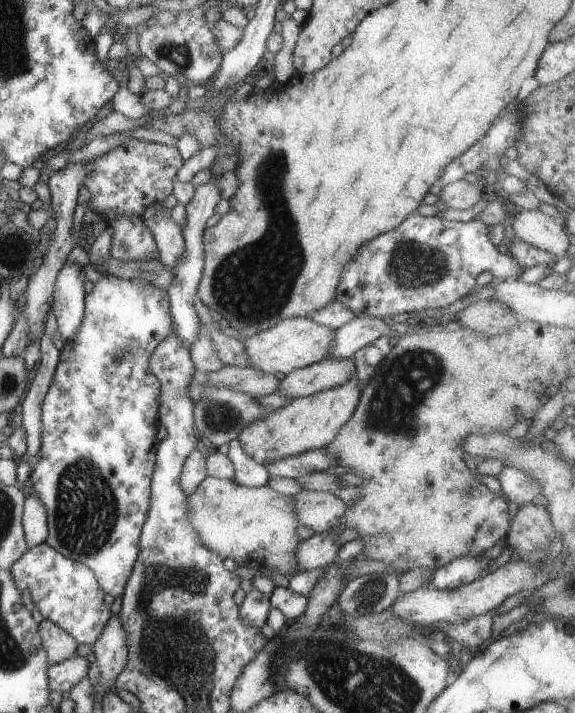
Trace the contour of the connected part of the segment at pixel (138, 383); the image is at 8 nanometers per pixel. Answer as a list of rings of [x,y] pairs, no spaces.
[[[104,274],[94,285],[92,292],[85,296],[85,311],[82,324],[78,332],[59,348],[59,361],[49,390],[44,398],[41,410],[43,426],[42,444],[39,450],[39,461],[29,474],[32,482],[31,494],[34,495],[47,510],[47,525],[49,528],[45,543],[66,558],[74,559],[77,563],[87,566],[96,575],[100,588],[115,598],[120,596],[129,581],[134,563],[139,555],[139,536],[150,504],[151,476],[154,472],[156,451],[159,440],[156,437],[159,429],[159,396],[160,381],[152,374],[148,361],[154,349],[166,336],[174,331],[171,317],[170,303],[167,292],[157,286],[140,282],[140,280],[123,279],[114,275]]]

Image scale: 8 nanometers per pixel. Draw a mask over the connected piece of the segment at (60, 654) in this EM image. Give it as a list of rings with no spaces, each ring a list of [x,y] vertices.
[[[44,619],[38,625],[42,646],[48,657],[48,664],[55,665],[77,655],[78,642],[56,623]]]

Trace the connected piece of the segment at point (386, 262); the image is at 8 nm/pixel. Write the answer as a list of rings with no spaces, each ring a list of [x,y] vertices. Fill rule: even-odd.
[[[417,214],[404,219],[394,230],[373,238],[358,249],[342,271],[335,300],[351,308],[356,317],[408,317],[416,321],[418,312],[422,310],[447,308],[456,300],[475,292],[476,277],[486,270],[493,274],[495,282],[517,278],[524,268],[508,252],[500,253],[496,247],[488,237],[488,225],[480,219],[464,222]]]

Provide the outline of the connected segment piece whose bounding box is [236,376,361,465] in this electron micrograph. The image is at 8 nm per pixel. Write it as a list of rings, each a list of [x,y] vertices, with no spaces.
[[[354,376],[346,384],[294,399],[264,419],[258,419],[250,426],[241,429],[236,439],[251,459],[263,465],[311,450],[326,449],[338,436],[342,426],[352,418],[360,395]]]

